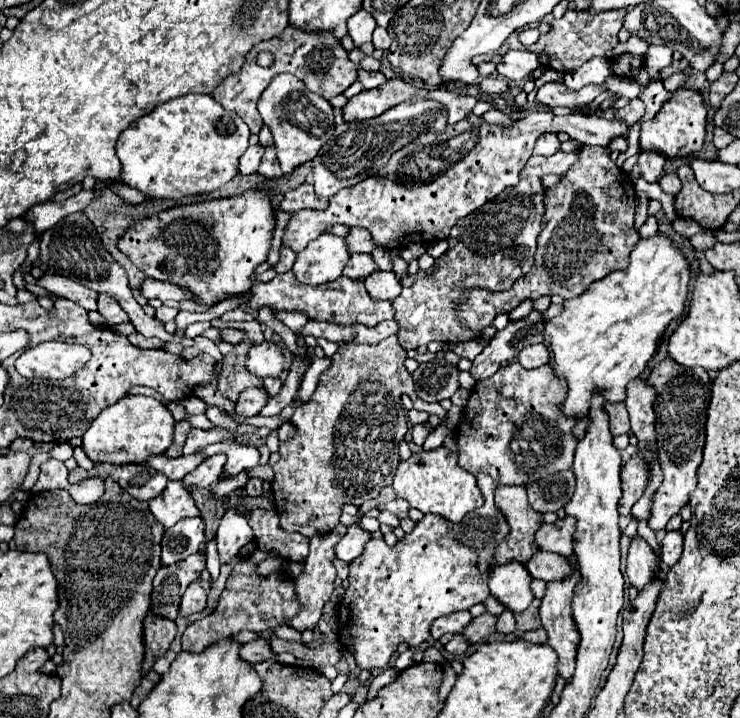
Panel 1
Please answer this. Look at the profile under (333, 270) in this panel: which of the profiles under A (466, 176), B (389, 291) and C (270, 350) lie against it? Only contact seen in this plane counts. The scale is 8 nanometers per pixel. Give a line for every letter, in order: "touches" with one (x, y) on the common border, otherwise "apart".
A: touches (309, 242)
B: apart
C: apart

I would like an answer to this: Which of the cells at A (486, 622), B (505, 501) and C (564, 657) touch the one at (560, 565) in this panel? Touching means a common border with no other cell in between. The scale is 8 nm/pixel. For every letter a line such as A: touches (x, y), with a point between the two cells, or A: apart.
A: apart
B: touches (532, 555)
C: touches (563, 579)

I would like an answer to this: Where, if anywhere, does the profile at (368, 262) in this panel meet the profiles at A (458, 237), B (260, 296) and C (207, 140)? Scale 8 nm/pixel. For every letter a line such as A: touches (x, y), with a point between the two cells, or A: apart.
A: apart
B: touches (350, 277)
C: apart

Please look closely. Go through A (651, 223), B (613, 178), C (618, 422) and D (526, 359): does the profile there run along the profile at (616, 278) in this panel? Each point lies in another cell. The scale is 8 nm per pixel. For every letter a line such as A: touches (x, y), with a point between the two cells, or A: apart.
A: touches (651, 236)
B: touches (607, 274)
C: touches (616, 402)
D: touches (548, 350)

